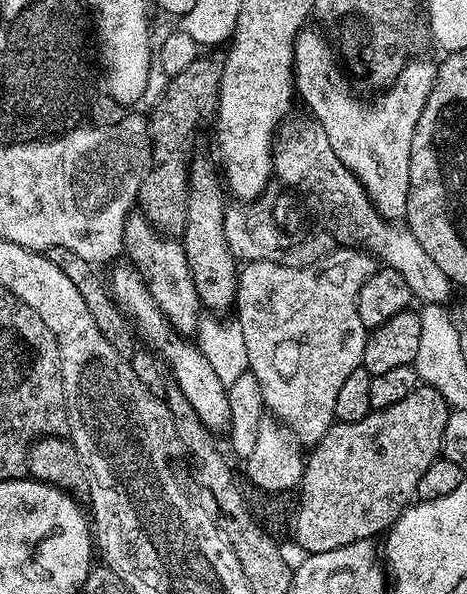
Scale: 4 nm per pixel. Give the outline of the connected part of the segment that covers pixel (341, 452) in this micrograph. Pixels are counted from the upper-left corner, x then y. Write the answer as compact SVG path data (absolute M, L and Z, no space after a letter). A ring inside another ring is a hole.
M420 384L414 392L410 392L410 396L406 396L406 400L398 400L398 404L390 404L390 408L373 410L357 422L336 422L332 425L323 440L311 447L298 487L300 506L298 502L291 530L304 552L330 552L346 544L375 539L375 534L383 535L399 518L404 507L416 498L418 480L422 480L426 468L441 457L443 430L449 413L447 400L432 386Z

